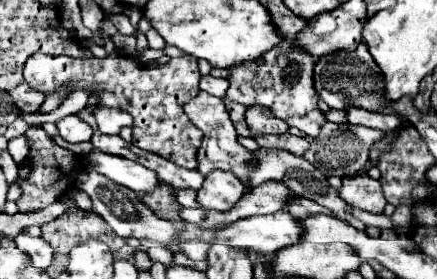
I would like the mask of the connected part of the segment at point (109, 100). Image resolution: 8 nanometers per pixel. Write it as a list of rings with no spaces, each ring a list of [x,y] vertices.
[[[120,52],[108,54],[108,58],[98,60],[90,58],[86,62],[78,62],[68,56],[48,56],[48,54],[34,54],[26,62],[24,78],[36,90],[44,94],[52,92],[62,84],[70,84],[74,90],[94,84],[94,92],[102,94],[100,106],[118,108],[128,112],[134,118],[132,126],[132,144],[154,152],[182,168],[196,168],[196,152],[204,138],[202,130],[198,130],[184,114],[182,104],[192,100],[194,94],[198,96],[198,60],[190,54],[170,58],[168,64],[156,68],[144,68],[138,62],[124,58]]]

